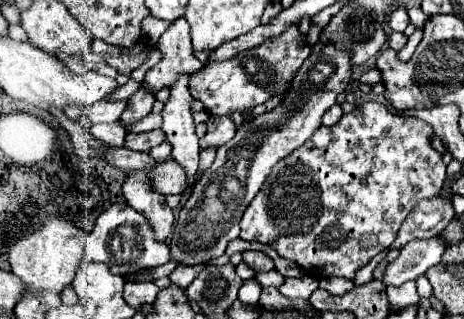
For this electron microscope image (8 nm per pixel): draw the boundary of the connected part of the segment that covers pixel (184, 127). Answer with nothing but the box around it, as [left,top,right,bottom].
[162,76,200,186]

